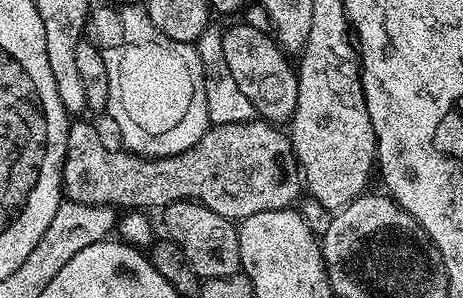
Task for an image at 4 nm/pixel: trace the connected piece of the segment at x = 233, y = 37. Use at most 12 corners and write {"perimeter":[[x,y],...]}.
{"perimeter":[[243,20],[222,30],[224,61],[255,115],[294,116],[285,50]]}

